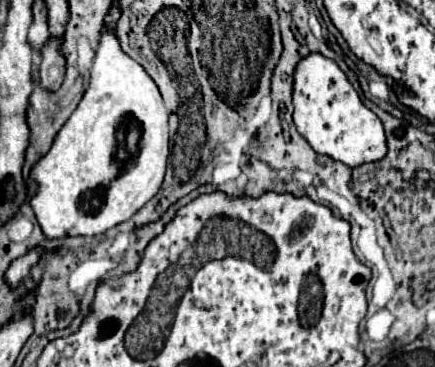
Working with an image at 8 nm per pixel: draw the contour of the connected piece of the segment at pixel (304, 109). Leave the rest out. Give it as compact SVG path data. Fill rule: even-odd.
M309 54L297 64L293 106L293 122L317 154L343 162L349 168L377 162L387 156L387 138L381 120L361 102L355 88L333 60L321 54Z

